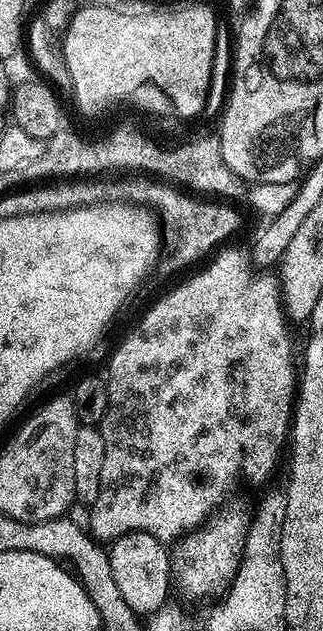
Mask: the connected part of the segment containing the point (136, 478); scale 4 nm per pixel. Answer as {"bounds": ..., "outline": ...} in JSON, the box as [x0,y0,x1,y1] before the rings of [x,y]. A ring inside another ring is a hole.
{"bounds":[88,248,298,544],"outline":[[[228,248],[221,249],[216,259],[213,260],[209,266],[207,264],[201,265],[200,271],[197,274],[189,276],[185,282],[180,282],[176,287],[173,288],[169,294],[164,294],[144,315],[140,318],[140,323],[125,336],[120,342],[120,347],[112,354],[112,359],[108,362],[108,374],[106,373],[106,381],[108,384],[108,407],[104,413],[104,418],[100,421],[98,427],[102,440],[104,441],[104,447],[106,448],[106,456],[102,456],[102,480],[100,481],[100,491],[98,492],[98,500],[91,503],[92,515],[90,516],[90,522],[88,530],[90,531],[93,538],[101,544],[111,544],[116,541],[117,538],[126,536],[130,532],[146,532],[150,536],[154,536],[159,542],[165,544],[171,544],[184,537],[189,530],[195,530],[197,526],[201,526],[204,521],[221,505],[220,502],[228,493],[232,490],[232,485],[240,478],[240,473],[244,473],[248,478],[264,478],[272,469],[276,466],[276,460],[280,456],[280,448],[285,447],[286,441],[290,436],[290,423],[294,417],[294,393],[298,386],[298,366],[292,363],[292,338],[288,335],[288,327],[290,322],[285,315],[284,304],[281,301],[280,283],[271,273],[268,272],[257,272],[254,269],[252,262],[250,261],[249,255],[244,254],[240,250],[226,250]]]}

